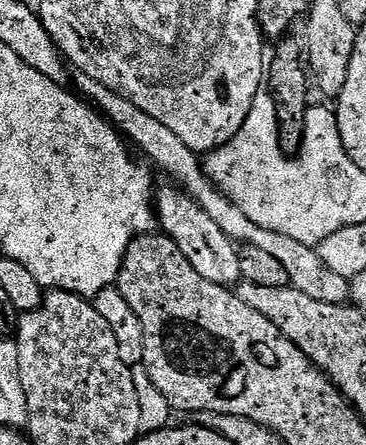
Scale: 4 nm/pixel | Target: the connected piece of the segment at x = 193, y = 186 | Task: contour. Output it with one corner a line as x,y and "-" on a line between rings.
74,71
72,75
74,84
72,87
96,111
100,112
134,149
137,147
150,160
150,162
148,161
150,165
158,164
177,183
176,187
180,191
190,196
199,207
207,212
208,217
223,230
223,234
229,236
233,242
259,246
259,250
265,251
266,254
272,254
277,261
283,262
283,270
287,270
289,283
295,290
328,304
344,304
350,299
350,281
345,280
340,274
333,273
327,266
323,266
323,258
319,258
316,247
303,245
302,242
297,242
284,234
260,228
251,222
228,197
217,191
213,181
206,176
198,153
183,146
183,141
175,138
175,134
171,134
171,130
167,130
167,126
163,126
163,122
155,122
155,118
151,118
151,114
143,114
143,110
139,110
139,106
135,106
127,98
107,90
107,86
95,82
87,74

